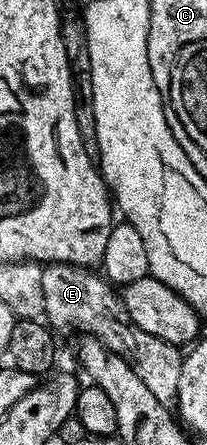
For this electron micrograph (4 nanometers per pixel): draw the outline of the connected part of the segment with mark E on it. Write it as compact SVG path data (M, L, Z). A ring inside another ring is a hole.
M48 263L42 268L42 283L46 310L44 319L51 328L61 332L75 327L83 331L83 336L98 339L134 368L136 377L148 385L156 401L170 405L177 400L183 352L173 343L152 337L152 333L144 333L140 325L130 320L121 294L97 270L71 263Z

